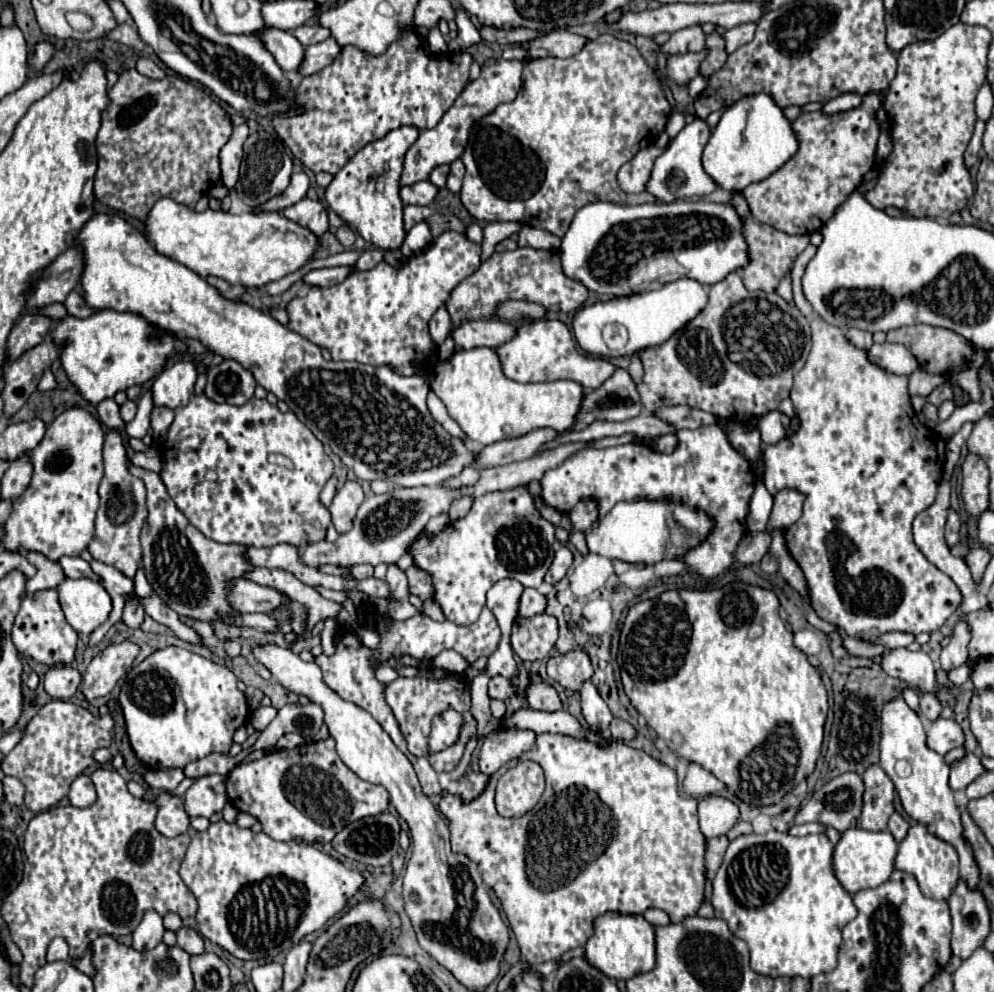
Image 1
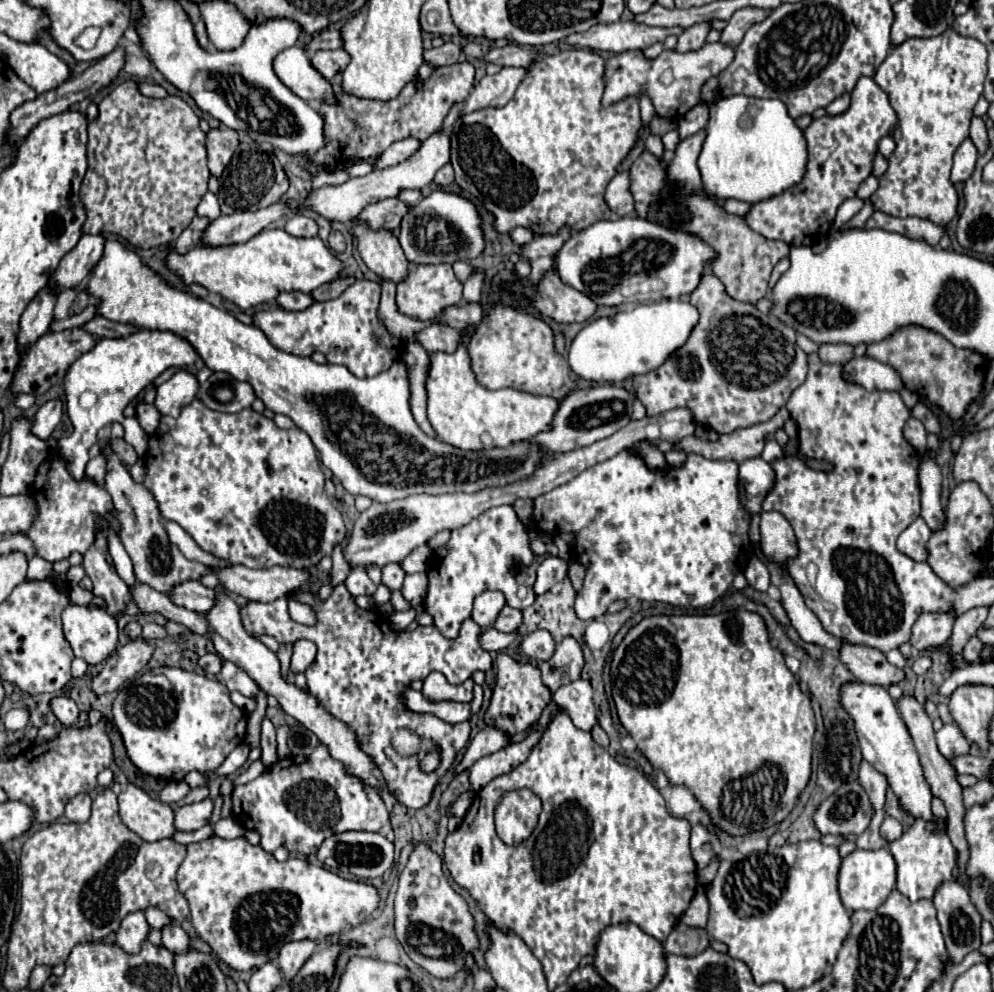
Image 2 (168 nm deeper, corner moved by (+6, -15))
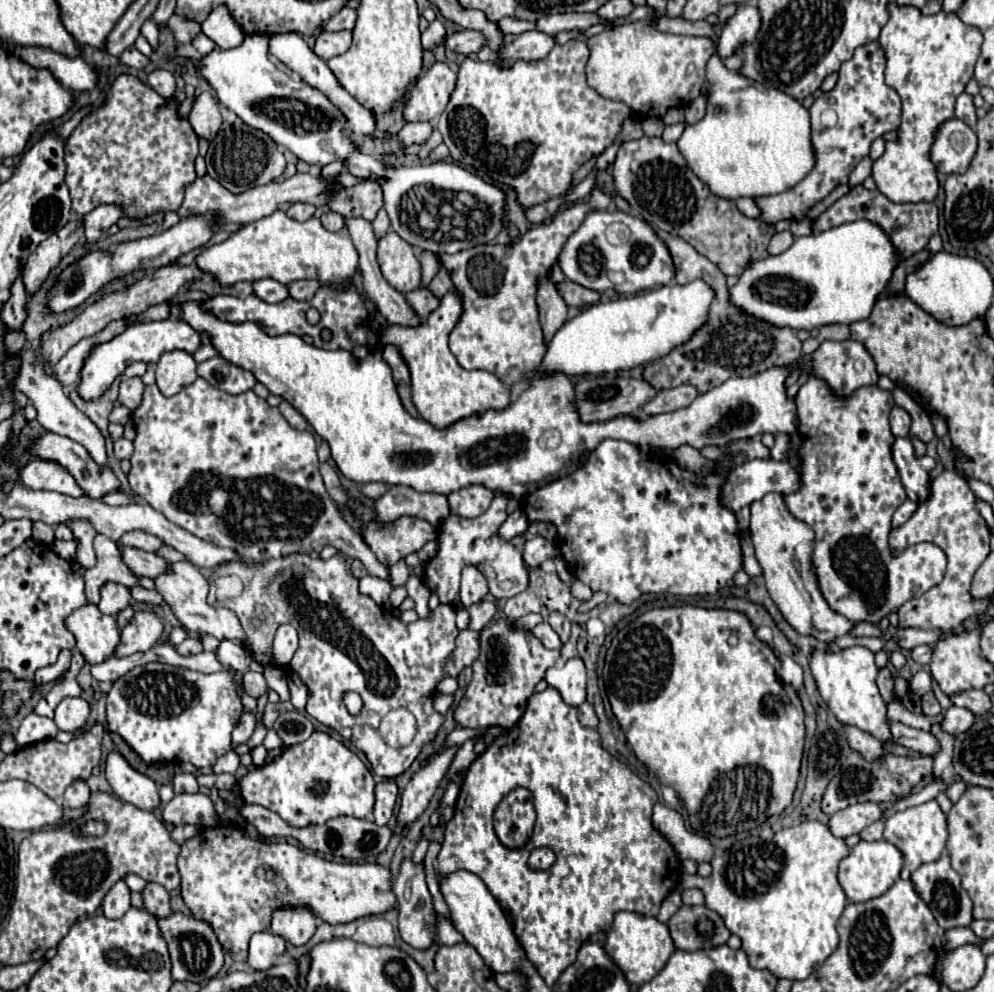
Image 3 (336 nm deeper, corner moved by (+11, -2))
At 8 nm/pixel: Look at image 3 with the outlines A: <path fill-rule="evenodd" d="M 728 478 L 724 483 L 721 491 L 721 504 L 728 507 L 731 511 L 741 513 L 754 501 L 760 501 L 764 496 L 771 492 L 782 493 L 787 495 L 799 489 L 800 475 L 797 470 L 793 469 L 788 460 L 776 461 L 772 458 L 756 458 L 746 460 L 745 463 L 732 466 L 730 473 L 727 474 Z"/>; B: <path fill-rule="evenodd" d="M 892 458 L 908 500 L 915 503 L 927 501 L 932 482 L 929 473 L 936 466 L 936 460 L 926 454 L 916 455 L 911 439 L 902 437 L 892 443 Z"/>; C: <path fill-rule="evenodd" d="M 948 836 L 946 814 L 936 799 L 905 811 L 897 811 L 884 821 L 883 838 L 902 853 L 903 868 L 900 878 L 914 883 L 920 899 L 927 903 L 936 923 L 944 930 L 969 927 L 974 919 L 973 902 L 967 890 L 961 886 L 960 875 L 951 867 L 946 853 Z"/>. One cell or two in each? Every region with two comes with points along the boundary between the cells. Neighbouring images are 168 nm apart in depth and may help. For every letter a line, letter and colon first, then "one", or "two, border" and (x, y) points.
A: one
B: one
C: two, border (945, 853), (942, 853), (934, 860), (920, 865), (910, 875), (910, 879)

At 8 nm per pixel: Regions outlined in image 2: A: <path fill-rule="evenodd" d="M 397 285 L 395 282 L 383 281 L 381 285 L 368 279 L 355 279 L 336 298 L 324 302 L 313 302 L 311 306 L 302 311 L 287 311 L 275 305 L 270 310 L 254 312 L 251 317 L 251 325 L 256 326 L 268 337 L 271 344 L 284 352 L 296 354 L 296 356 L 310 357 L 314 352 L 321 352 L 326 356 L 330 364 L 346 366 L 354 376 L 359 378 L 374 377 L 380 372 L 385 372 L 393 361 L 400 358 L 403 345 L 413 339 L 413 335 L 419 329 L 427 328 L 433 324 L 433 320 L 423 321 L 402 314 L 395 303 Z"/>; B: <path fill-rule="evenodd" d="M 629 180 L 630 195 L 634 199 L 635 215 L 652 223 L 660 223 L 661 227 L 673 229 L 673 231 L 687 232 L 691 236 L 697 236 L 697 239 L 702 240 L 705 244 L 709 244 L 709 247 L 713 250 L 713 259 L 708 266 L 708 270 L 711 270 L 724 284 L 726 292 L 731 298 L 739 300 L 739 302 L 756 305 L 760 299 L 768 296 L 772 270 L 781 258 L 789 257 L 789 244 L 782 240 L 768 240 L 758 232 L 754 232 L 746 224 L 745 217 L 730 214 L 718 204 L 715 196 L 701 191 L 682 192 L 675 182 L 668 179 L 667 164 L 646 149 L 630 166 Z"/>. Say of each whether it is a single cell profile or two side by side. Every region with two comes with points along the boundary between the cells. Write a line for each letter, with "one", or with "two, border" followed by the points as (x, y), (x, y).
A: two, border (381, 285), (376, 317), (384, 328), (403, 344)
B: one

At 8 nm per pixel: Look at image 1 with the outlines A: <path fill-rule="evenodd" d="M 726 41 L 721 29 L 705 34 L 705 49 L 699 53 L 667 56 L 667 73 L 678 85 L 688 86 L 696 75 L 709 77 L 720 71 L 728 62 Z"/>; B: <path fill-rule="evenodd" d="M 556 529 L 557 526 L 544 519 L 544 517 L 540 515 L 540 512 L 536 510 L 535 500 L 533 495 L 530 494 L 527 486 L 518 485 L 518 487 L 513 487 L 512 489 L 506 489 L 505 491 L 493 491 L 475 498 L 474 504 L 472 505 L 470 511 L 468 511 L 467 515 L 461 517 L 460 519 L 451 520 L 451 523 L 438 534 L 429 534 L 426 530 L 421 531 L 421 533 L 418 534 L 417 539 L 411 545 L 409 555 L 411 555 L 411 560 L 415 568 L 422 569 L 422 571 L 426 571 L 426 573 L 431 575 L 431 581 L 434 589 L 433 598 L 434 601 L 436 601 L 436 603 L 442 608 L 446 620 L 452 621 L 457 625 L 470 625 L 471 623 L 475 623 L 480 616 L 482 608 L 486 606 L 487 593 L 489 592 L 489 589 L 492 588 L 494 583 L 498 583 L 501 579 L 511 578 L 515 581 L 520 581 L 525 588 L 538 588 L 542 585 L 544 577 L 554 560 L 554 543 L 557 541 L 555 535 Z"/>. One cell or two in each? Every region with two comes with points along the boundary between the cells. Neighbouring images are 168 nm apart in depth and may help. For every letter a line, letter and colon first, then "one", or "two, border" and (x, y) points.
A: two, border (705, 47), (706, 54), (698, 65), (699, 74)
B: one

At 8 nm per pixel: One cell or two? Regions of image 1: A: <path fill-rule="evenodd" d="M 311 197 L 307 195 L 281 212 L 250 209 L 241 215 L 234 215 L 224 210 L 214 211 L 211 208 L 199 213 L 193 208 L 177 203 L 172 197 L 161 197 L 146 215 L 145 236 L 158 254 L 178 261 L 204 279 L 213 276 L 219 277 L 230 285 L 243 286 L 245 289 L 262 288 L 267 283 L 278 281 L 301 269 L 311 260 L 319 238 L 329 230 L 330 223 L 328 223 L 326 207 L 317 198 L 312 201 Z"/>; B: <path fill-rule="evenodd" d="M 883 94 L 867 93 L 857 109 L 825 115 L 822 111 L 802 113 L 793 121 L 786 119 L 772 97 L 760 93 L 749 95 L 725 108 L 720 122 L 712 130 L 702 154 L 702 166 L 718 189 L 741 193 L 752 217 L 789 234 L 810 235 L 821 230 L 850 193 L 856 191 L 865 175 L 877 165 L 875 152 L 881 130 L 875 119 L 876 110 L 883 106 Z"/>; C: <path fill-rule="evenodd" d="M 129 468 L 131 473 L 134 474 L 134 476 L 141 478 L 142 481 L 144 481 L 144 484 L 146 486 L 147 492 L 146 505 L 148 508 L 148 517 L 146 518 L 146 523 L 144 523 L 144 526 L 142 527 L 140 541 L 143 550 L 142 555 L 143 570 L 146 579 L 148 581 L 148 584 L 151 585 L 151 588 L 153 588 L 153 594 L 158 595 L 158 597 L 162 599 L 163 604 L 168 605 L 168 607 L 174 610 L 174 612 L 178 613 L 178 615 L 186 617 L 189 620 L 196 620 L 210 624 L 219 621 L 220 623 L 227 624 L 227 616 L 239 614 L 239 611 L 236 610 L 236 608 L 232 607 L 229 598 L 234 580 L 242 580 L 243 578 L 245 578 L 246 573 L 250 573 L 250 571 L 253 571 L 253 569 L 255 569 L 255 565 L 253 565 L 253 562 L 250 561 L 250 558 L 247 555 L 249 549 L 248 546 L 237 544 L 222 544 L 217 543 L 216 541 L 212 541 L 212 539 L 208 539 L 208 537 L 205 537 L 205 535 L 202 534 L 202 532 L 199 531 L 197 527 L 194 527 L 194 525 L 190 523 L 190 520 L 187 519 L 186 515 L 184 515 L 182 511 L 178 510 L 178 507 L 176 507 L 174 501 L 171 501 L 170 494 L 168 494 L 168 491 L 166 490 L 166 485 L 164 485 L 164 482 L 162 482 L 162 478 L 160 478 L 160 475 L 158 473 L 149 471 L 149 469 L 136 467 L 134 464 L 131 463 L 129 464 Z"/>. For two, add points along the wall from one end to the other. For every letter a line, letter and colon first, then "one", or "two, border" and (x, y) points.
A: two, border (281, 212), (283, 216), (307, 228), (318, 238)
B: two, border (791, 121), (789, 127), (797, 148), (778, 168), (740, 192)
C: one

